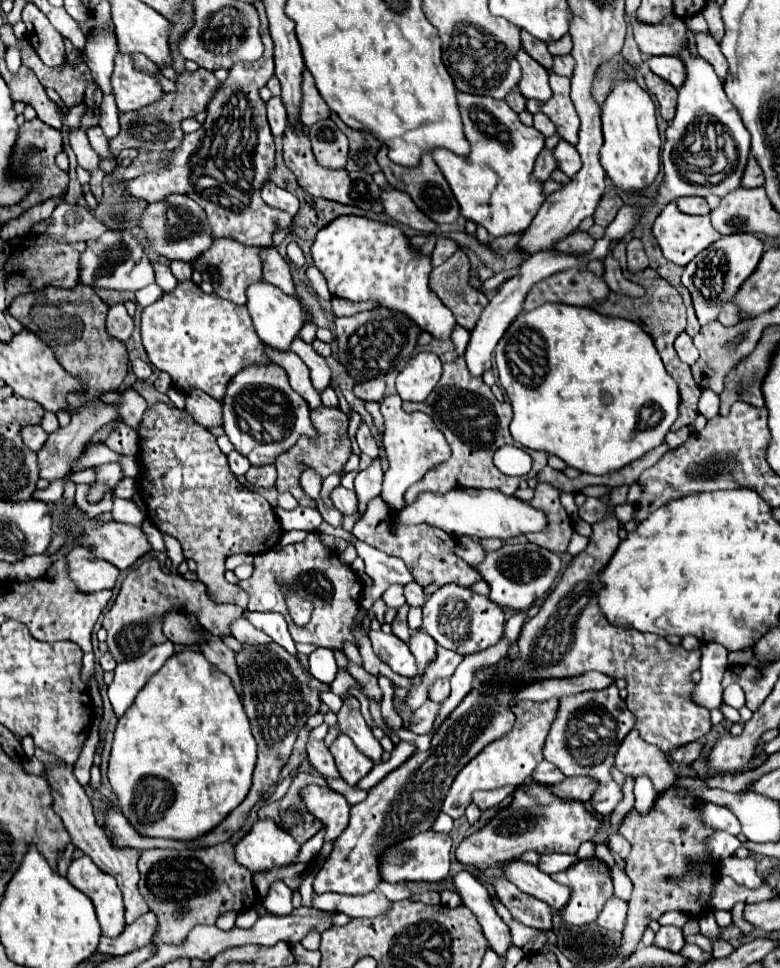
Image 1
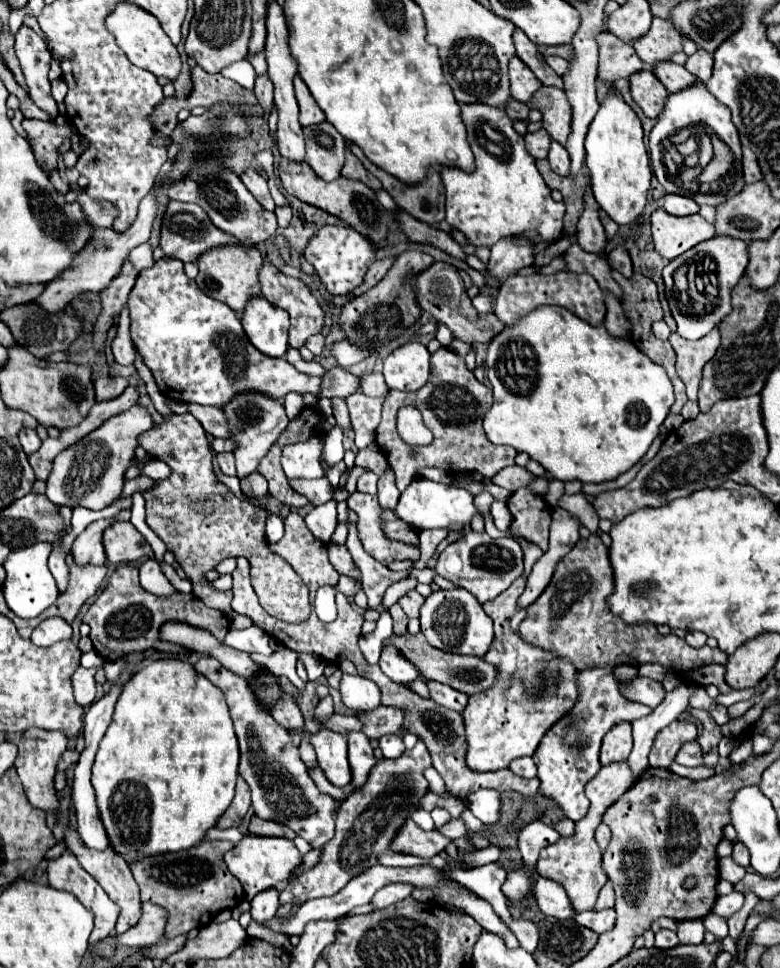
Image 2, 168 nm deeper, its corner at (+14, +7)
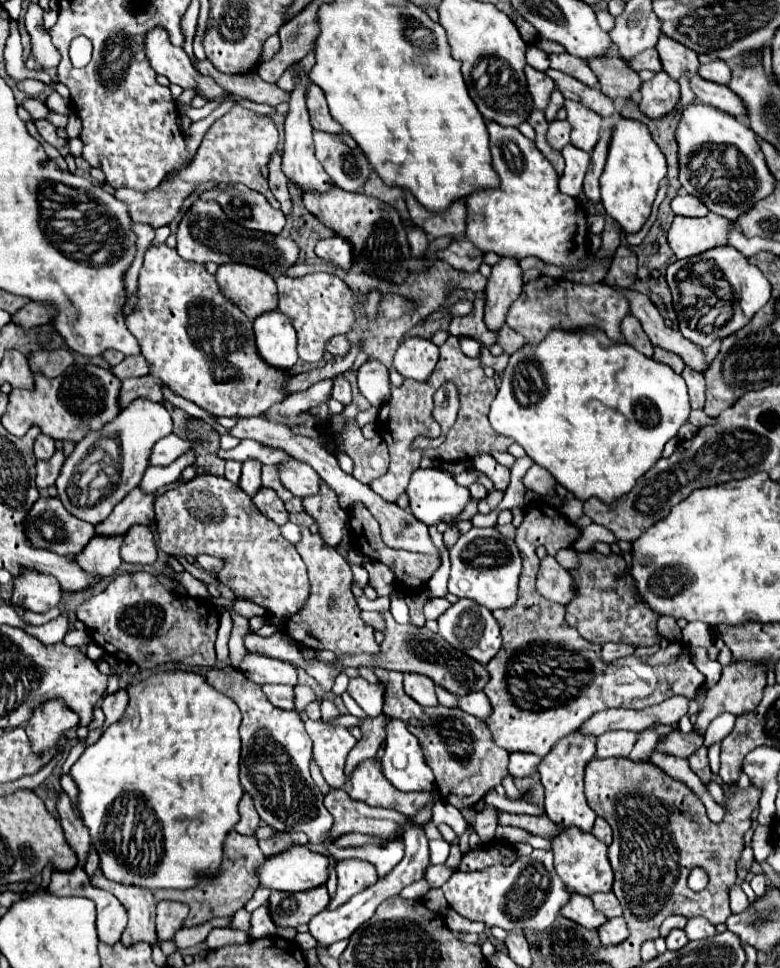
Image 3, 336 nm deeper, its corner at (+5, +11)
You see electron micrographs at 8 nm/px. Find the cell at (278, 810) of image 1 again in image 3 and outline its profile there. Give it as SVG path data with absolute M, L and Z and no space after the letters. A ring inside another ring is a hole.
M278 833L278 837L258 841L258 845L260 845L264 857L274 857L274 855L286 851L292 845L292 837L290 837L290 833Z

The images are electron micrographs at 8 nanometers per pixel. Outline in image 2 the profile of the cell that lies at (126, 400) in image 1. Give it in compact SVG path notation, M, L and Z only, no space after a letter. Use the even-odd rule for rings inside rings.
M135 405L111 419L107 419L97 431L85 435L77 445L65 449L53 461L53 471L47 479L47 497L55 505L77 507L83 505L87 509L103 509L111 505L123 489L123 473L131 465L133 451L137 447L137 435L153 427L151 415ZM89 447L97 447L95 455L85 455L81 459L81 451L89 451Z

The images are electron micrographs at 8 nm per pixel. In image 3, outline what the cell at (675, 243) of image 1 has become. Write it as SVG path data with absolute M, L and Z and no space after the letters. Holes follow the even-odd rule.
M708 213L706 217L674 217L668 231L668 245L676 259L688 259L702 251L728 243L730 221Z

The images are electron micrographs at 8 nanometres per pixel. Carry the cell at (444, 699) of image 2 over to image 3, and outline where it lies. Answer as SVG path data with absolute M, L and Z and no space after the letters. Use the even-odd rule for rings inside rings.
M476 691L474 695L464 695L460 697L460 709L478 717L478 719L486 719L492 715L492 705L488 701L488 697L482 691Z

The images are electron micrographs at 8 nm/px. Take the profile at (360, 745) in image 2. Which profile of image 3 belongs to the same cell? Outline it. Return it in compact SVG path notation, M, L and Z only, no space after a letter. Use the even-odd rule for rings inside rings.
M370 759L370 763L362 763L362 767L358 767L358 771L350 777L348 795L356 801L364 801L366 805L394 809L408 817L412 817L418 809L432 801L430 793L406 795L394 789L390 783L386 783L386 777L382 775L376 759Z

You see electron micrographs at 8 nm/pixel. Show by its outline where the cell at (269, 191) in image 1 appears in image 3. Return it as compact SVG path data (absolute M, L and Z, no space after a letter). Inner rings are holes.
M234 105L224 117L216 119L212 127L206 131L200 147L196 149L194 161L168 177L164 185L158 185L152 191L136 191L136 189L118 189L116 197L122 199L130 207L130 217L134 223L148 223L154 229L168 225L176 213L180 211L184 199L196 191L200 183L216 181L216 183L242 183L258 193L262 193L274 209L280 209L280 203L268 189L268 161L272 151L278 145L278 131L270 117L262 117L256 111L250 111L242 105Z

